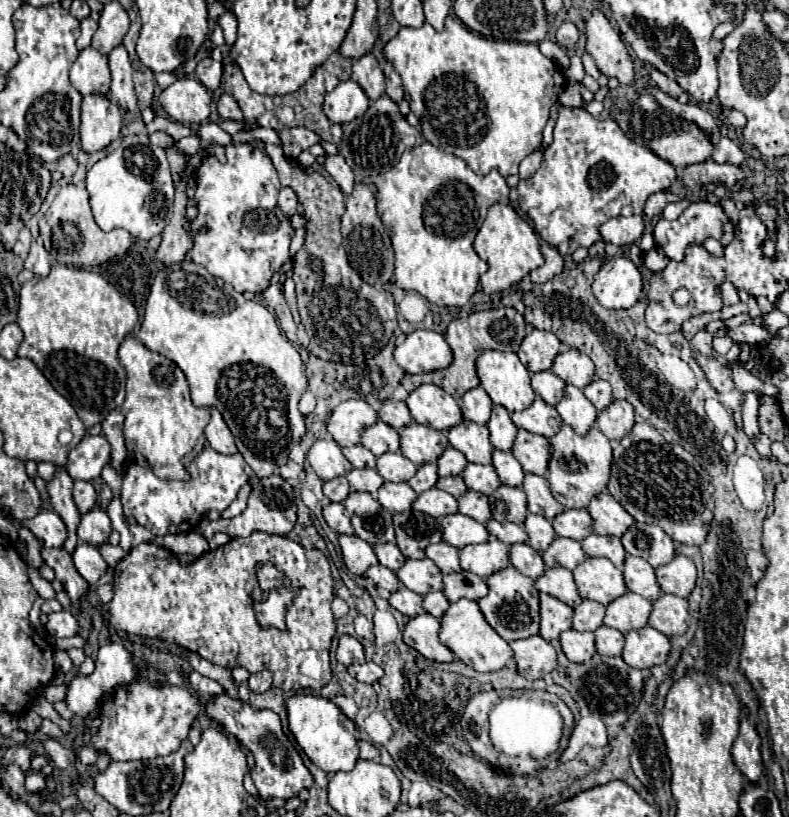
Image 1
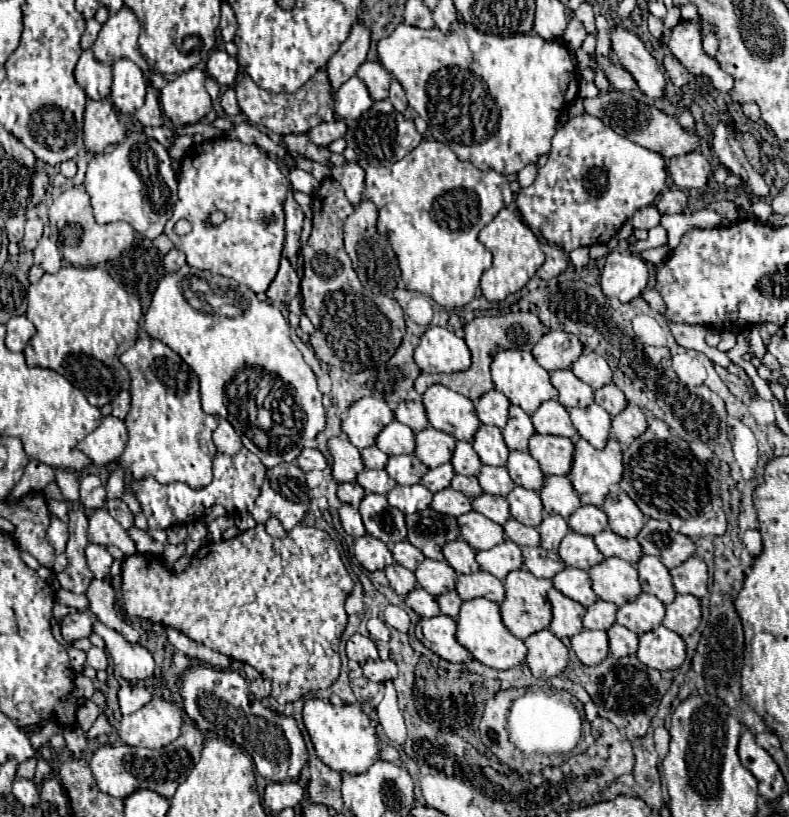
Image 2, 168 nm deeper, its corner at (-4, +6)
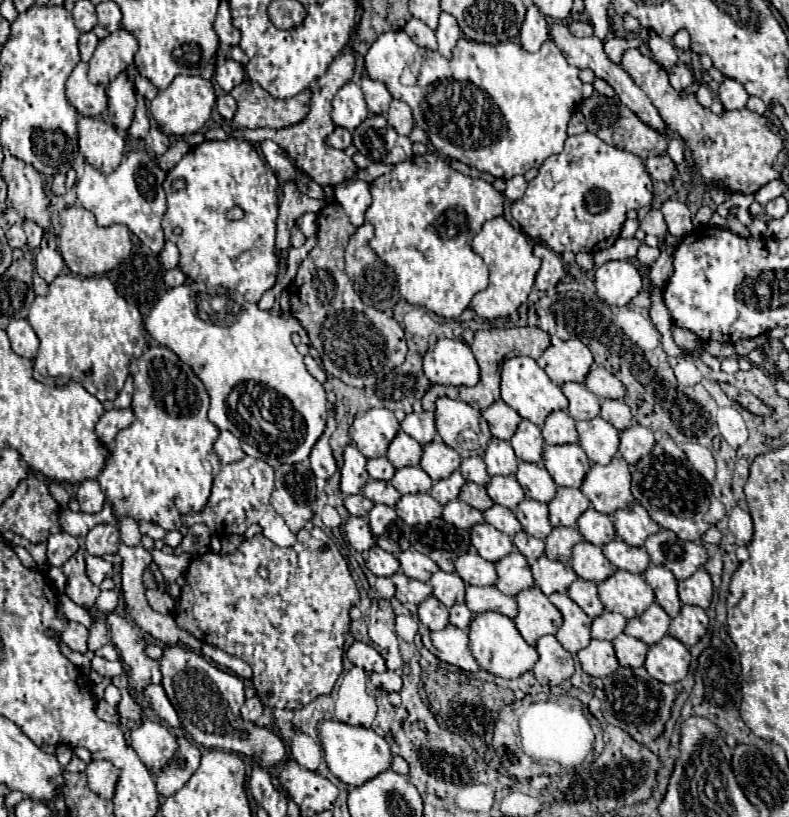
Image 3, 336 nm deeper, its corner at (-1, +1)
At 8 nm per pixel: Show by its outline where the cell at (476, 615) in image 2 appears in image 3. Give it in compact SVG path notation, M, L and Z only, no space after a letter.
M482 612L482 614L476 614L470 628L468 628L468 638L470 638L470 652L472 656L476 658L478 666L494 676L500 676L500 678L518 678L520 674L532 670L532 666L536 664L538 660L538 652L536 648L528 646L520 632L516 630L514 622L498 612Z

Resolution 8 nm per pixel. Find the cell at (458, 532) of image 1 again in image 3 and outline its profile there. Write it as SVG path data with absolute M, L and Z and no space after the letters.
M480 522L470 530L470 542L476 548L476 552L490 562L498 562L502 556L514 550L510 538L486 522Z

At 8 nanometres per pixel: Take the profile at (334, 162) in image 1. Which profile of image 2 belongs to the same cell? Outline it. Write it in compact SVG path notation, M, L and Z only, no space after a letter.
M347 163L347 165L335 165L333 167L333 179L337 179L337 183L341 183L347 199L351 201L353 207L357 207L357 203L361 203L363 199L363 189L365 189L365 171L359 167L359 163Z

